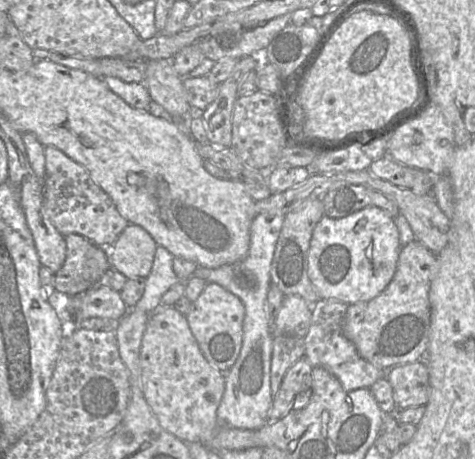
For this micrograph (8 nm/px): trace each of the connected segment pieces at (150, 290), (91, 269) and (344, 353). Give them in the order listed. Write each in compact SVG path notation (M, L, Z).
M158 246L150 274L146 278L146 287L141 299L133 308L153 313L160 307L162 296L179 282L173 270L174 256L163 246Z
M82 235L65 236L66 258L54 274L55 289L69 296L106 281L110 273L109 248L101 248Z
M320 298L314 305L311 324L305 341L305 356L313 367L322 367L333 374L346 391L369 388L386 376L386 371L363 359L354 344L344 335L343 323L348 304Z

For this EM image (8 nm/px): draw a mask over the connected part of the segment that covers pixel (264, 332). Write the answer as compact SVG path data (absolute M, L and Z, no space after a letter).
M280 212L257 214L250 226L249 250L243 259L215 269L197 267L191 276L221 285L238 296L245 307L242 349L234 365L226 372L225 390L217 410L218 430L221 427L256 430L270 422L273 400L271 360L276 333L269 323L267 295L271 285L270 268L284 219L285 215Z

